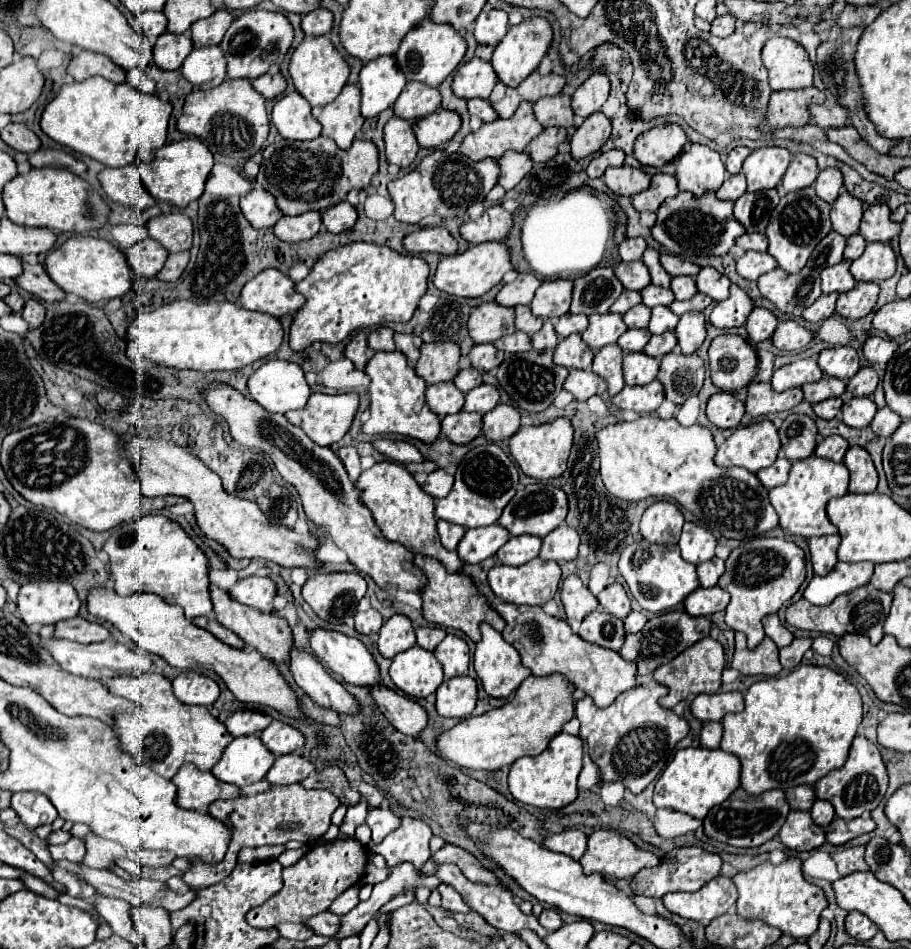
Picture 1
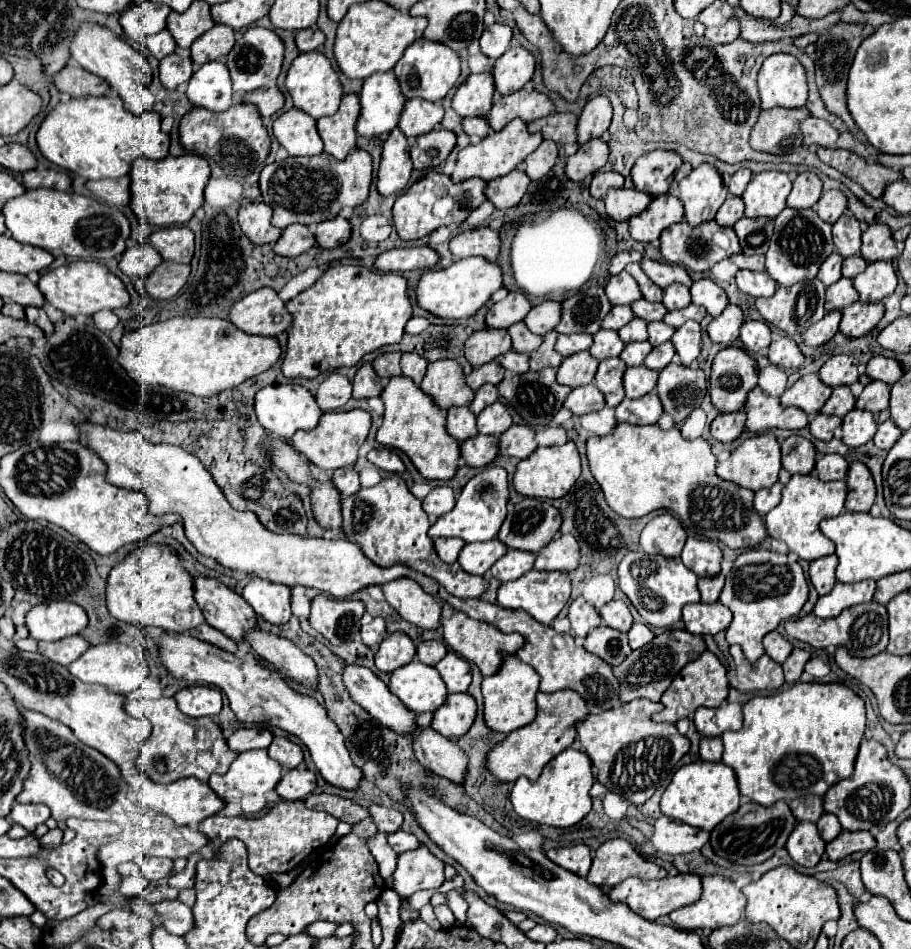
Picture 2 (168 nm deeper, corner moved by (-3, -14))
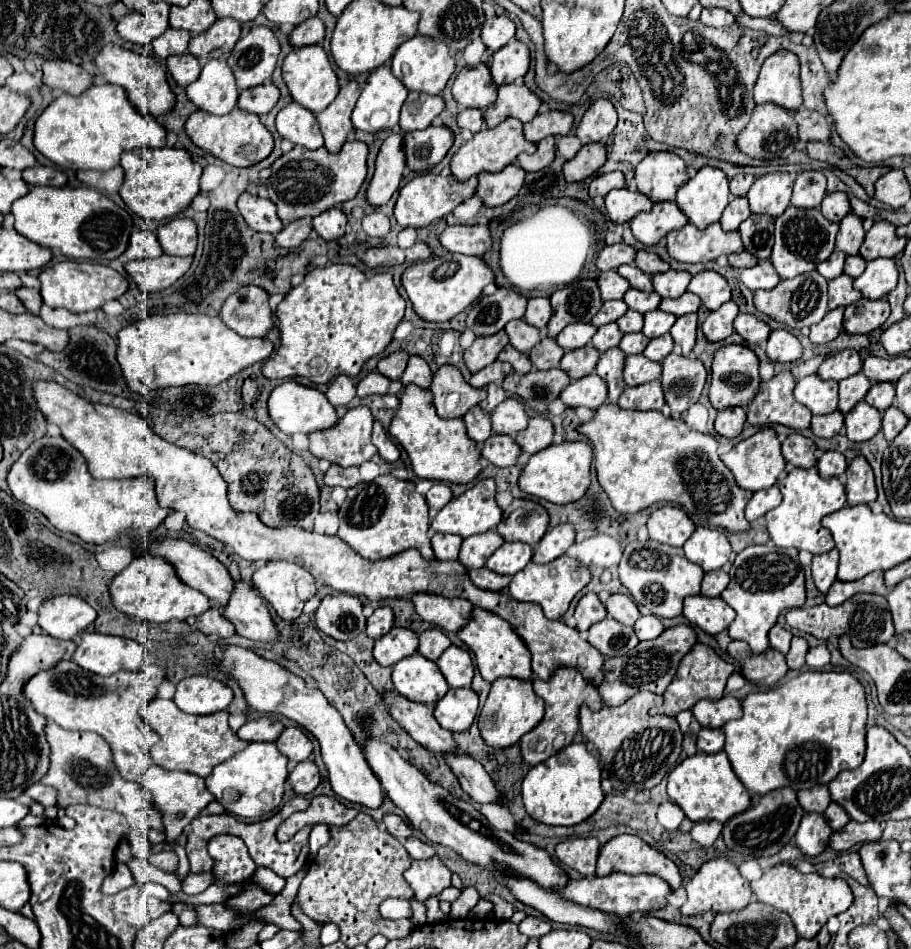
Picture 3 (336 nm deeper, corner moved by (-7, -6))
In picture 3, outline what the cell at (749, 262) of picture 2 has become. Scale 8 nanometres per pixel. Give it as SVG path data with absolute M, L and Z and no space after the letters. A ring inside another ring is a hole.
M740 252L740 254L730 254L728 262L734 268L748 268L748 266L756 266L758 258L752 256L752 254L748 254L748 252Z

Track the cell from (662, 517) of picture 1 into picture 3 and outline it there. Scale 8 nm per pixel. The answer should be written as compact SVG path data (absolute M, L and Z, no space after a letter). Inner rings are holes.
M662 506L654 510L648 520L650 538L668 546L684 546L694 528L696 526L684 514L684 510L676 506Z

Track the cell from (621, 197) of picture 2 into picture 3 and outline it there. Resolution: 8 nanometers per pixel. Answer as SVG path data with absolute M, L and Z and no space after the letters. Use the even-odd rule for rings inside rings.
M616 188L606 194L606 212L608 218L616 224L630 222L638 212L648 212L652 208L652 200L644 198L638 190Z

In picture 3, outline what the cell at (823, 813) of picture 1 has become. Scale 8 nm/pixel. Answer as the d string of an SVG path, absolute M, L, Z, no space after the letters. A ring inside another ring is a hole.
M832 802L830 806L828 806L828 810L824 812L824 818L826 818L826 822L828 822L828 826L836 832L836 830L840 830L840 828L844 828L848 822L850 822L850 816L844 812L844 808L842 806L838 806L836 802Z

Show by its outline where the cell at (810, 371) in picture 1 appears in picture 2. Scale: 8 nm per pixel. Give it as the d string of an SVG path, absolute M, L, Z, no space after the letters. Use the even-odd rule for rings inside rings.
M806 374L792 388L788 388L780 400L784 406L796 406L806 414L816 414L828 402L830 394L832 388L826 386L816 374Z

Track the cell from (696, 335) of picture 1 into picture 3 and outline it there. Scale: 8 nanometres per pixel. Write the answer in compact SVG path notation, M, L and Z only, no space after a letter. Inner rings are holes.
M696 314L680 316L670 330L674 342L682 346L684 356L688 356L696 344L696 330L698 330L698 316Z

